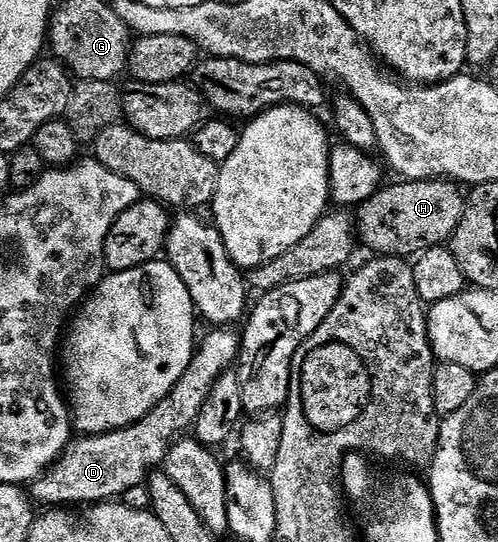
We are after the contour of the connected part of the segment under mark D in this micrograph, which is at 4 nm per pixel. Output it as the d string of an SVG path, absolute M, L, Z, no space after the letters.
M217 326L209 330L205 341L203 336L196 345L183 378L179 378L169 395L163 397L143 418L126 428L116 428L113 432L78 435L65 447L61 457L50 464L38 480L33 481L32 499L38 505L49 504L45 506L96 506L102 502L116 501L124 497L121 496L124 492L129 492L140 484L142 487L147 478L164 465L167 450L171 450L174 442L182 439L194 427L216 380L238 363L241 338L233 331L229 326Z

